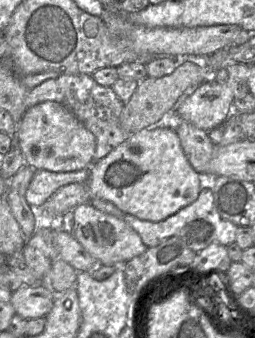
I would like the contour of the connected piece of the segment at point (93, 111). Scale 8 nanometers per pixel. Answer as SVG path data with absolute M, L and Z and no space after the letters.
M62 74L55 79L47 80L27 93L25 107L30 109L37 104L48 101L57 102L68 108L95 136L95 161L105 158L111 151L130 137L120 124L120 116L124 103L116 96L111 87L99 85L92 75Z

